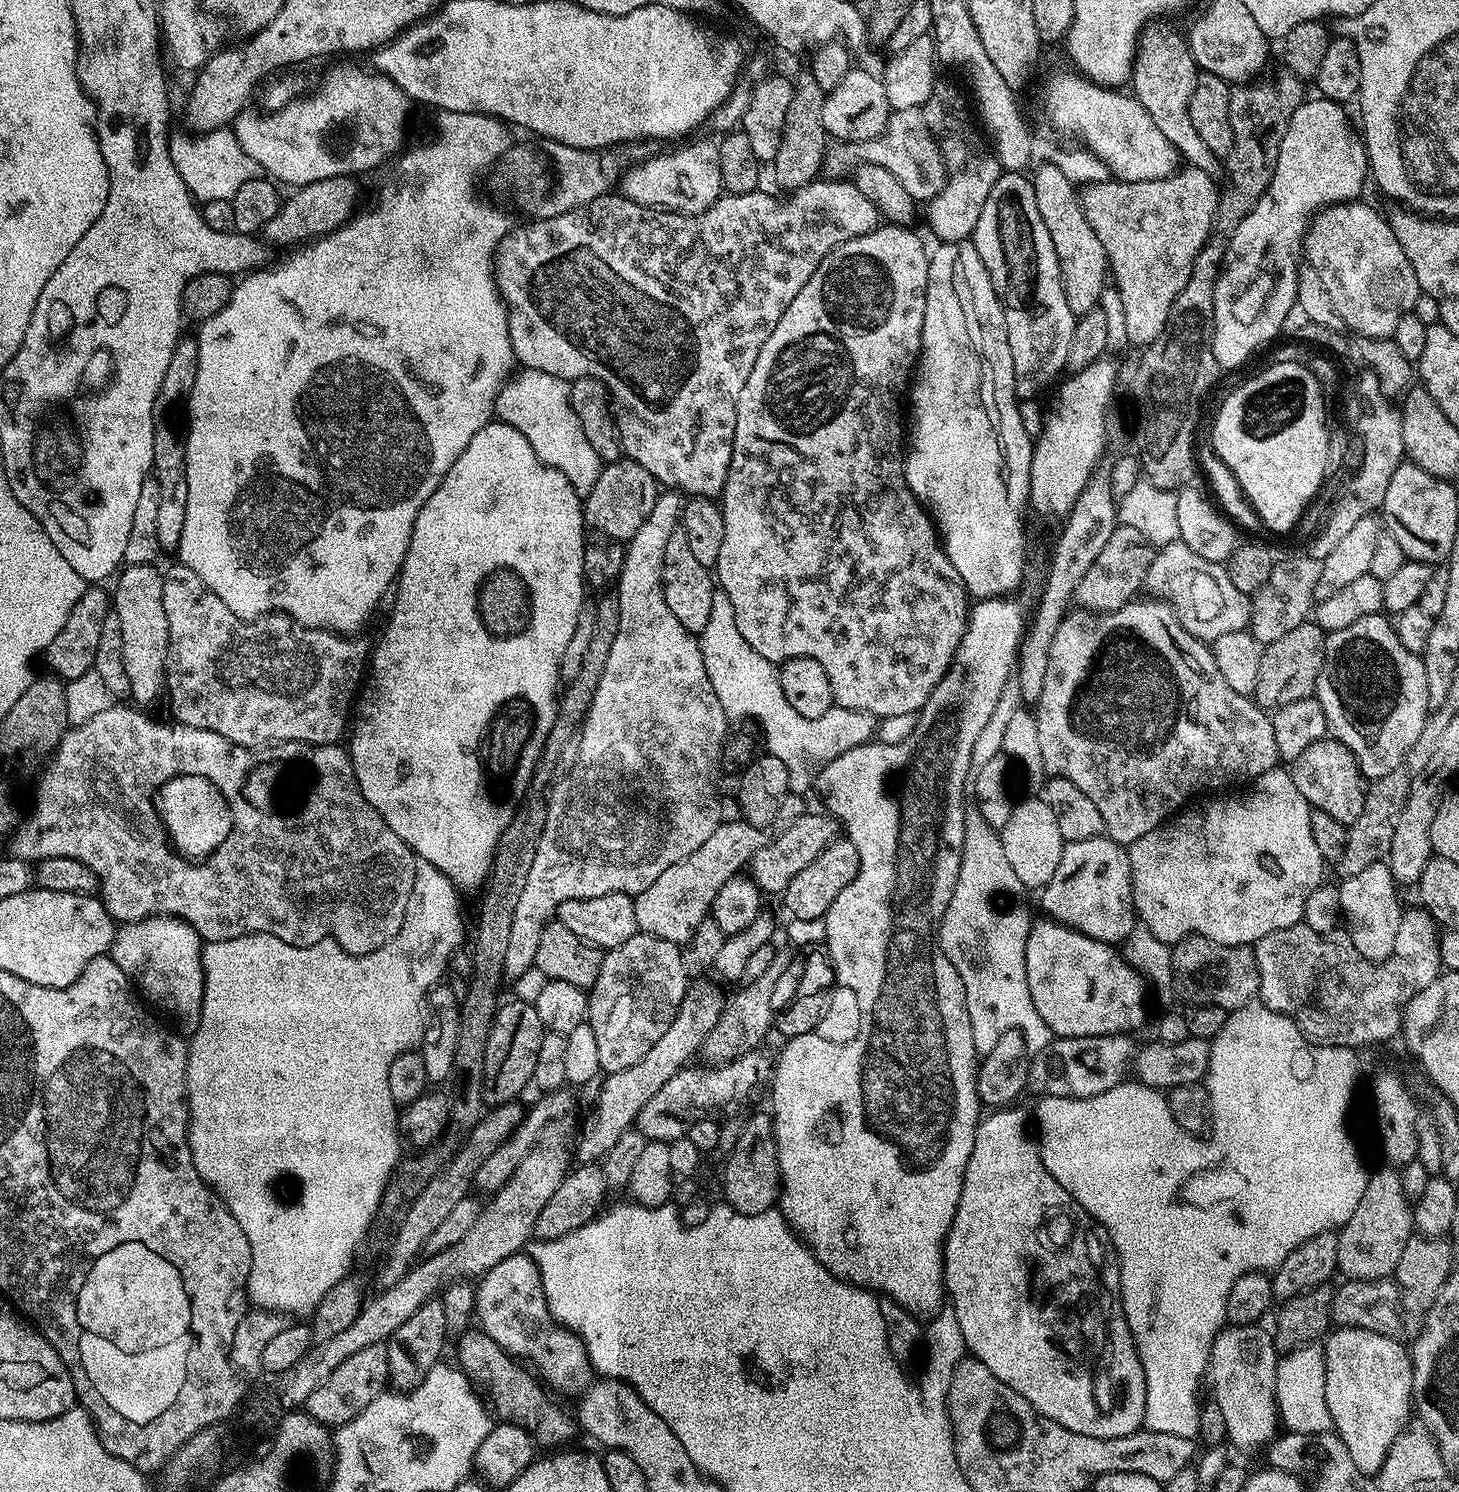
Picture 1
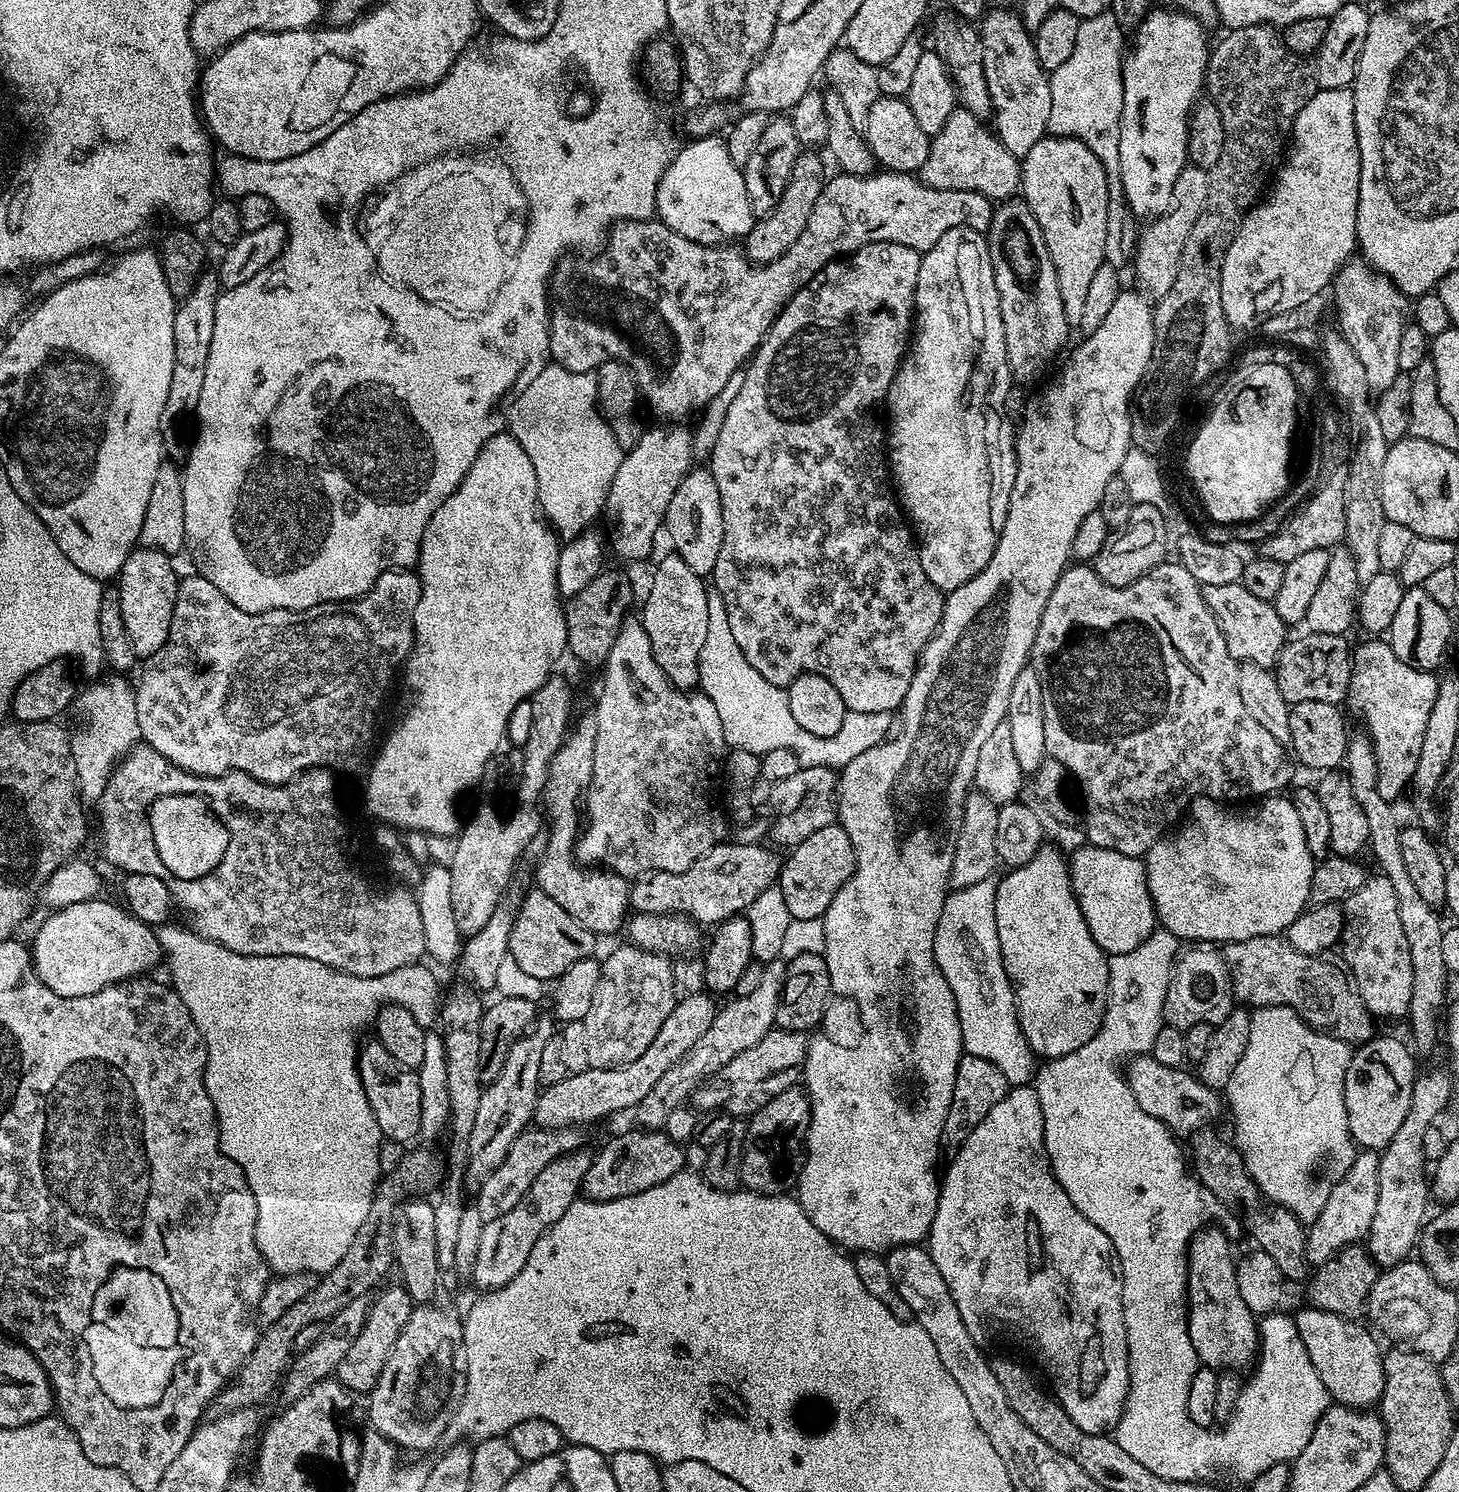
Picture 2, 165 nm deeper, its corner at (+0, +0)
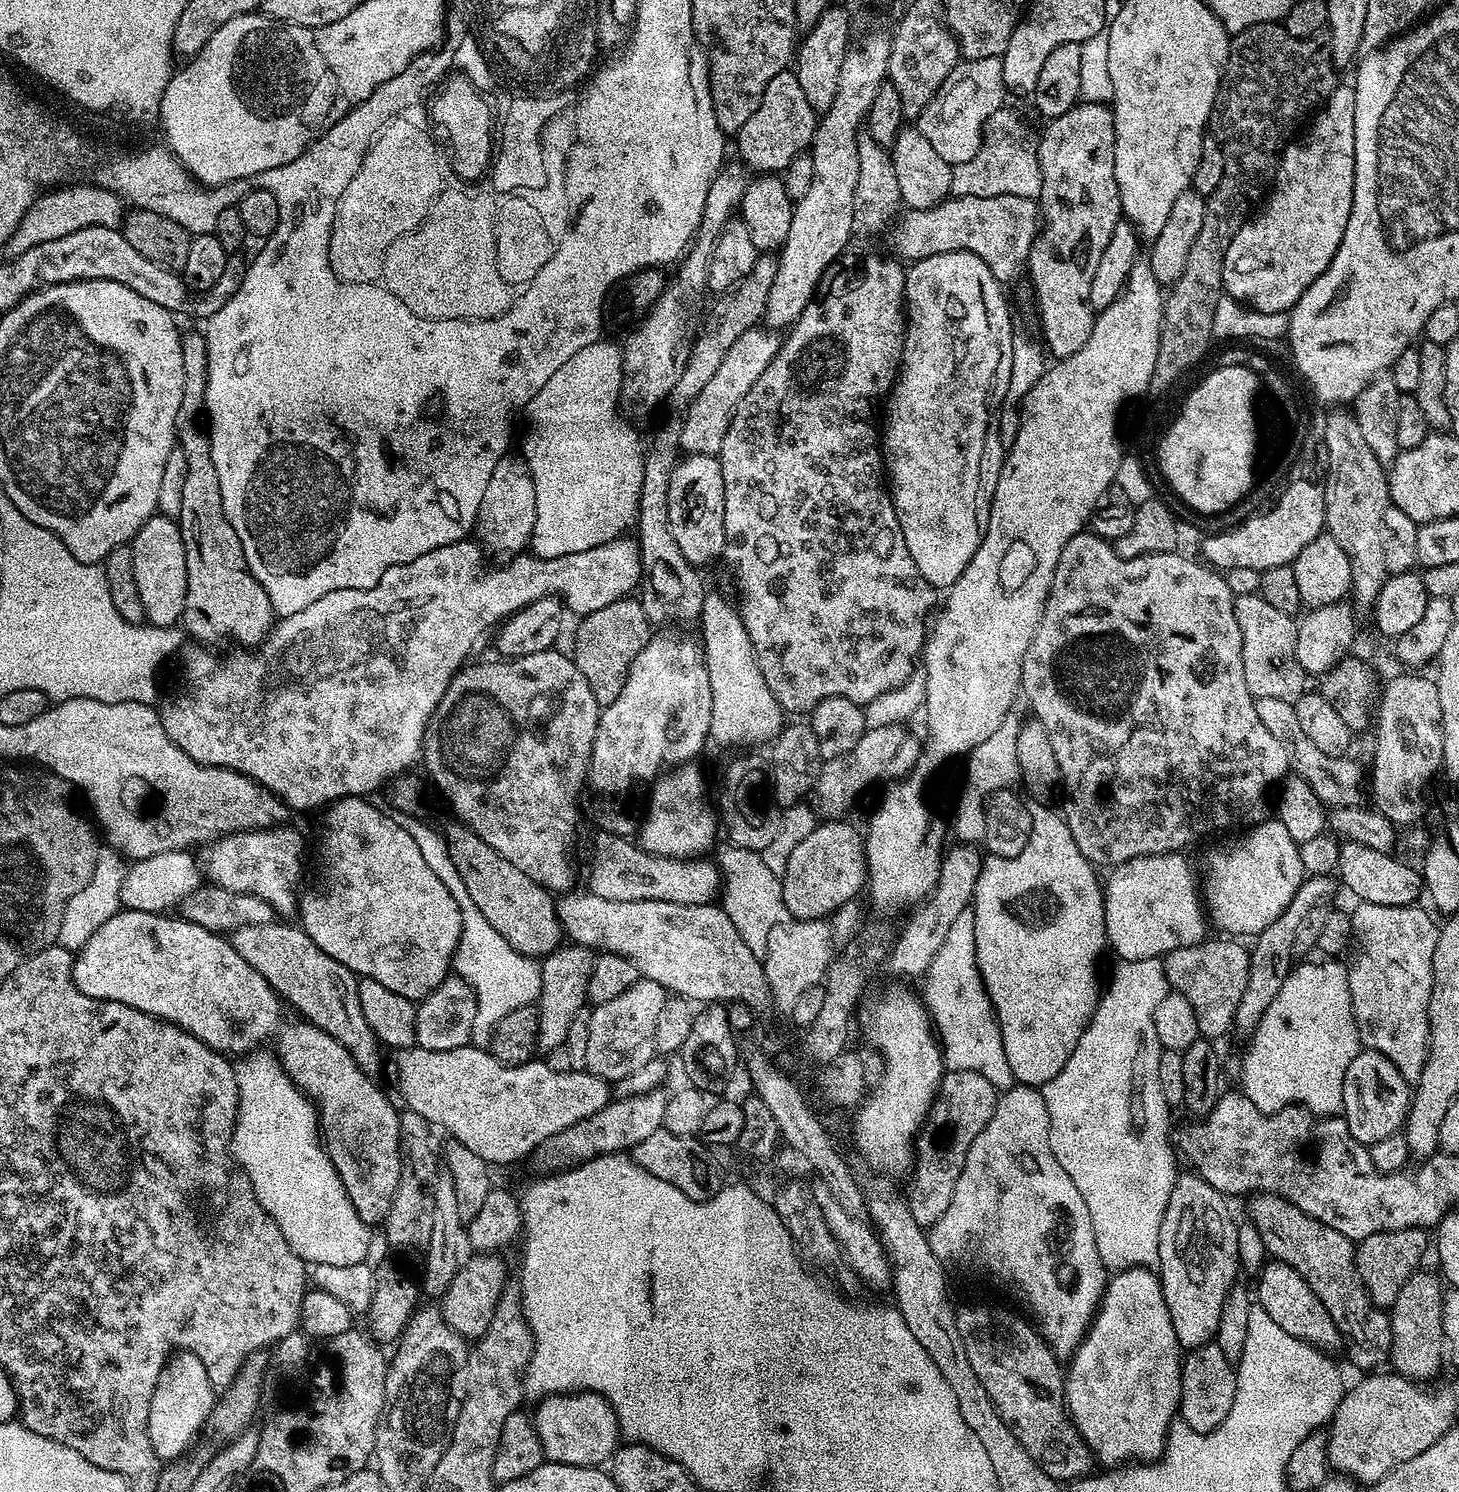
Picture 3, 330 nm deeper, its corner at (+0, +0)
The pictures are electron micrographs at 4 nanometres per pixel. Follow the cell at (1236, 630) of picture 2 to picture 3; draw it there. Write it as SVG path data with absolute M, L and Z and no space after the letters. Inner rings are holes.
M1259 594L1235 597L1234 618L1238 618L1238 630L1242 630L1242 666L1246 674L1246 686L1252 691L1253 697L1282 698L1282 702L1295 704L1296 699L1306 691L1306 673L1296 657L1297 621L1282 614L1282 610L1274 610L1274 606L1270 606L1270 602L1266 602Z

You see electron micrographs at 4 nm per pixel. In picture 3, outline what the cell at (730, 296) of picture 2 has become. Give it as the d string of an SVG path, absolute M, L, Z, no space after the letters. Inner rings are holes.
M998 194L994 198L952 196L932 208L908 208L905 213L900 221L897 219L891 225L892 248L897 252L893 253L901 261L915 262L922 258L934 258L934 254L947 252L973 252L978 254L978 258L982 258L982 262L986 262L986 266L990 266L990 274L994 274L994 278L1004 286L1008 286L1019 272L1025 271L1028 255L1038 231L1037 201L1018 198L1014 194Z

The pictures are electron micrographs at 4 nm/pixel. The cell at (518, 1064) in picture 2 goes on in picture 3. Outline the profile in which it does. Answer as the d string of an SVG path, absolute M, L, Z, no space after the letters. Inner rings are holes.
M561 946L549 956L543 957L540 964L537 1053L547 1054L550 1050L564 1047L570 1034L570 1022L574 1022L574 1018L581 1015L583 1008L580 1007L585 1007L586 1004L593 959L593 949L579 946Z

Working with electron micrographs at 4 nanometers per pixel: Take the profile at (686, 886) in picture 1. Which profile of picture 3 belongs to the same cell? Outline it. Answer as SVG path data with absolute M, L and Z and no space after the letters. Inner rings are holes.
M898 724L889 728L870 728L862 734L862 738L858 738L854 750L846 750L846 754L833 760L824 760L814 785L815 811L825 821L847 817L847 812L859 798L860 792L866 791L880 775L889 771L890 762L899 751L899 744L903 742L905 735L905 729Z

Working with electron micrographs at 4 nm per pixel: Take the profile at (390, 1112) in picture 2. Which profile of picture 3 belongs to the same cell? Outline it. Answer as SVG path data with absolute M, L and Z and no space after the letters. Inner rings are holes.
M271 922L260 926L246 926L244 929L231 933L230 939L234 950L238 950L238 954L242 954L242 958L246 958L246 962L250 966L254 966L254 970L258 970L258 974L262 974L262 978L266 978L269 986L275 988L287 1003L289 1000L304 1015L301 1017L307 1023L320 1028L326 1034L330 1034L330 1038L338 1041L352 1055L354 1062L360 1067L361 1071L374 1074L380 1068L382 1045L375 1034L375 1030L371 1028L370 1022L366 1020L366 1015L362 1014L357 977L346 966L342 966L342 962L330 958L330 954L326 954L326 950L319 948L304 933L303 928L292 922L280 923L284 924Z

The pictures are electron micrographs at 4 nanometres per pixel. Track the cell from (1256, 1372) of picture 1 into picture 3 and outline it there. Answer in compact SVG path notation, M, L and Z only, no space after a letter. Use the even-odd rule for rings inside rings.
M1177 1175L1176 1184L1171 1190L1170 1202L1166 1202L1166 1214L1158 1234L1158 1275L1162 1294L1166 1298L1166 1310L1170 1310L1170 1322L1174 1322L1174 1334L1178 1334L1181 1349L1191 1350L1200 1348L1215 1337L1223 1304L1237 1283L1236 1272L1241 1271L1238 1224L1232 1221L1229 1201L1224 1193L1214 1190L1214 1186L1210 1186L1201 1176Z

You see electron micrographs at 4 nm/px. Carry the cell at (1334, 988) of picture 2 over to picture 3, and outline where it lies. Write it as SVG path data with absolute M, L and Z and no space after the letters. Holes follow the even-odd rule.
M1205 938L1199 944L1175 948L1163 957L1169 985L1190 1002L1198 1018L1200 1036L1204 1038L1217 1038L1233 1031L1238 998L1242 998L1242 990L1246 990L1248 981L1249 949L1243 948L1239 939L1220 939L1224 940Z

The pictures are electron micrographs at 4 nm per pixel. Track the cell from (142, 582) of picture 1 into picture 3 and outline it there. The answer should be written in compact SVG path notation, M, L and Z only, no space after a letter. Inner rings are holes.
M154 514L140 527L130 547L145 621L154 628L179 625L186 606L186 546L182 546L179 523L173 517Z

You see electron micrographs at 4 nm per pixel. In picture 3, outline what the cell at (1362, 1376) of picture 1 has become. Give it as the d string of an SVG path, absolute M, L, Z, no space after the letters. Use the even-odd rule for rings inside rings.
M1268 1262L1260 1269L1258 1279L1260 1279L1260 1285L1257 1286L1256 1292L1254 1290L1255 1299L1265 1308L1267 1314L1274 1318L1274 1322L1278 1322L1279 1326L1286 1330L1286 1333L1312 1344L1319 1350L1341 1347L1340 1332L1334 1326L1326 1306L1318 1302L1314 1290L1306 1286L1298 1270L1279 1262Z

